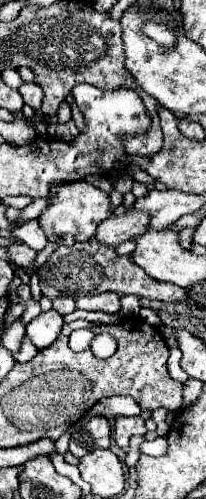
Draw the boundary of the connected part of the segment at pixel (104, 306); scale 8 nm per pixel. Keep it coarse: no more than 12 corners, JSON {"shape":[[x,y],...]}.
{"shape":[[115,292],[79,296],[77,308],[115,314],[121,298]]}

